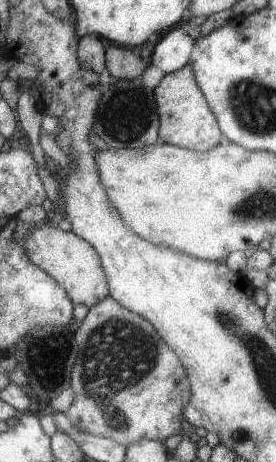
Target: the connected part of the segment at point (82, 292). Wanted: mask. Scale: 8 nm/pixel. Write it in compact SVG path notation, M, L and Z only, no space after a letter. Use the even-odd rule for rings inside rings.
M41 222L36 224L30 236L21 241L21 244L26 248L32 263L59 281L75 304L85 304L91 308L110 296L108 277L100 253L89 244L89 241L77 236L73 231L63 232L57 226Z

